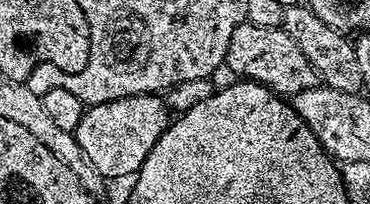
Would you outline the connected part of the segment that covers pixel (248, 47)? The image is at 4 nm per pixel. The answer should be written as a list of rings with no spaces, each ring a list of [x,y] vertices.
[[[253,22],[243,25],[237,35],[236,43],[228,52],[226,61],[228,70],[240,75],[237,77],[250,79],[259,84],[267,84],[277,95],[291,96],[304,90],[321,85],[317,69],[309,61],[296,40],[287,31],[276,27],[264,27]]]

